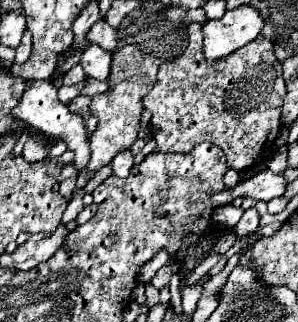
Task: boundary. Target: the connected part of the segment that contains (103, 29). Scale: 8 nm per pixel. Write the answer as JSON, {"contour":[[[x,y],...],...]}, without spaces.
{"contour":[[[100,19],[100,21],[92,27],[92,31],[88,33],[86,39],[88,39],[90,43],[100,45],[100,47],[106,49],[106,51],[116,49],[116,31],[114,31],[104,19]]]}

